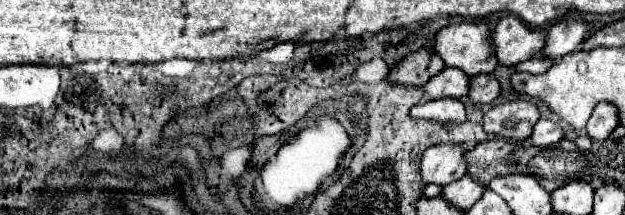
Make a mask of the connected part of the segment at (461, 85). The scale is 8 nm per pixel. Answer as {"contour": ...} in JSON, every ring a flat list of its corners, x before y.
{"contour":[[445,67,439,75,433,75,425,85,423,91,431,95,431,99,461,99,467,95,469,89,469,75,465,75,461,69,449,69]]}

